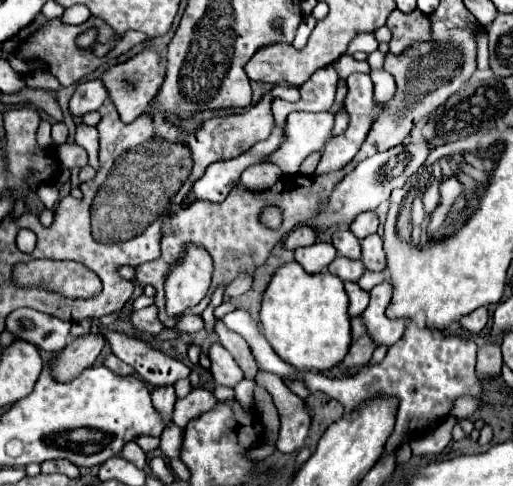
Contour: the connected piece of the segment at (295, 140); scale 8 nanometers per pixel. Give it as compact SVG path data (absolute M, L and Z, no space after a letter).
M291 112L285 122L285 140L265 162L277 164L283 174L297 174L301 162L315 150L323 150L331 136L333 116L329 112Z

